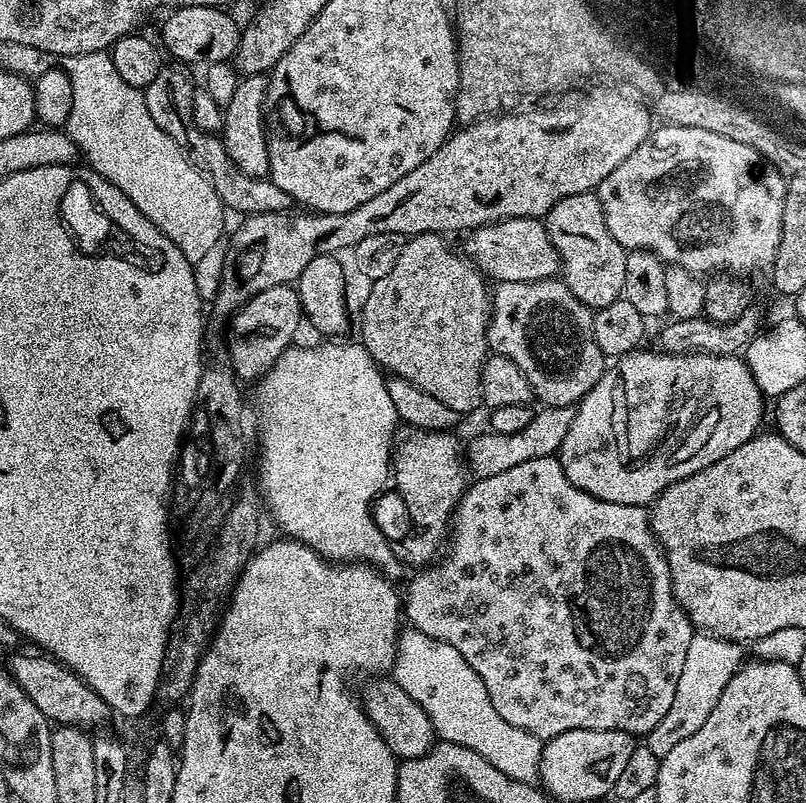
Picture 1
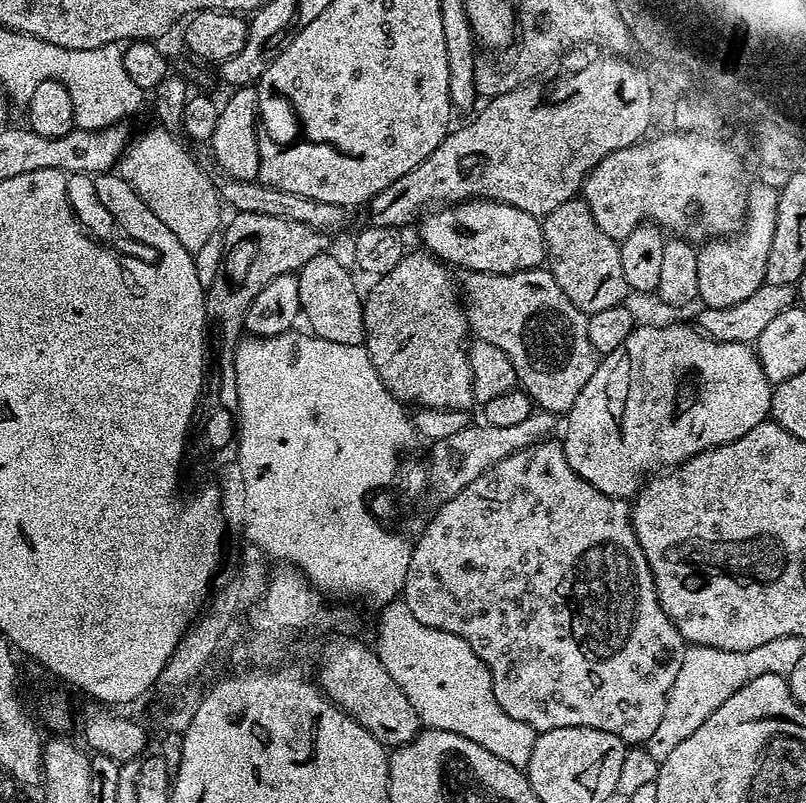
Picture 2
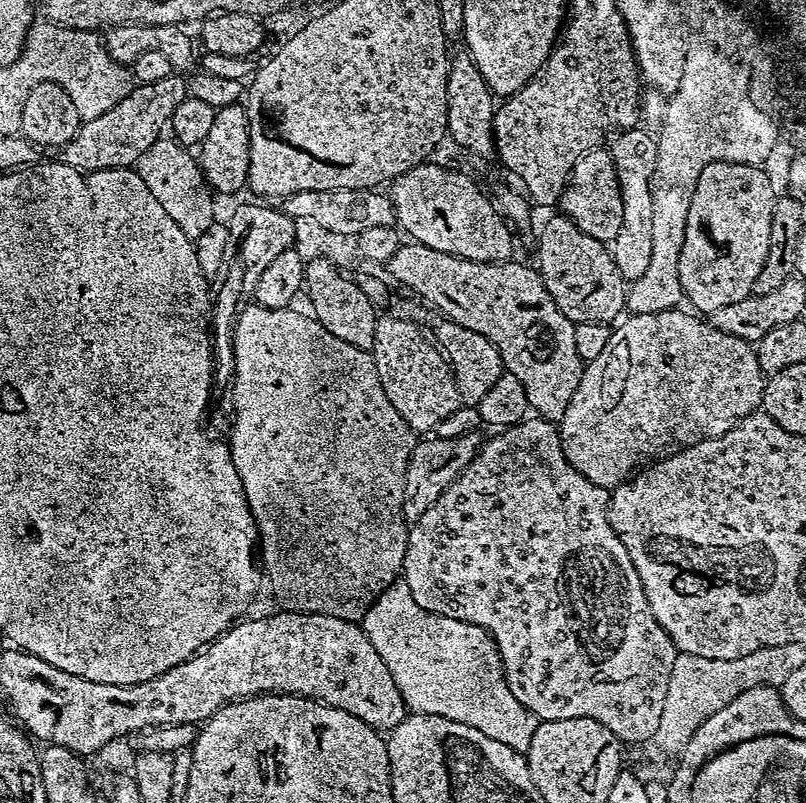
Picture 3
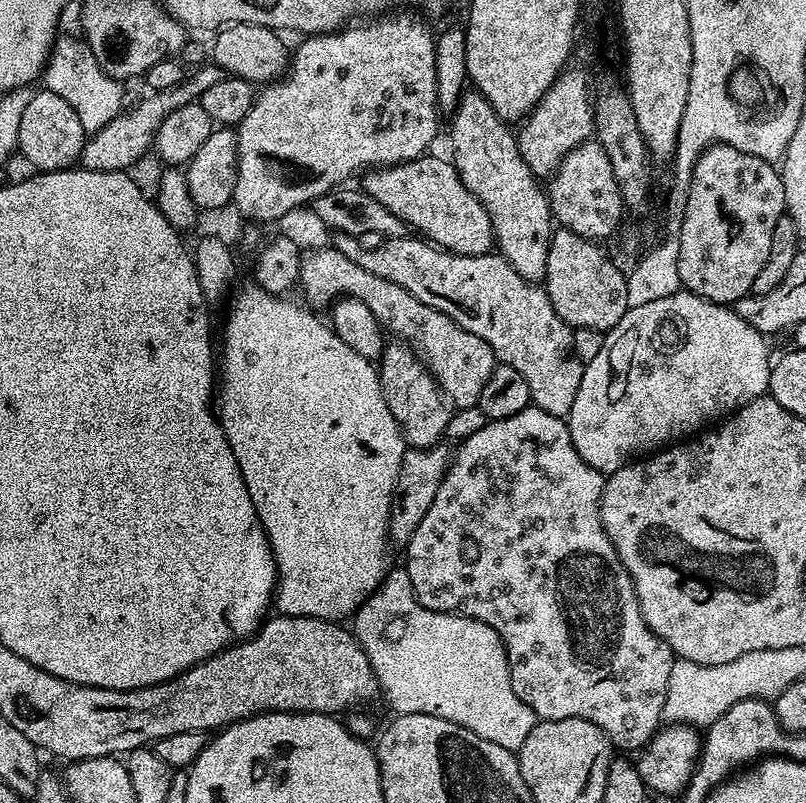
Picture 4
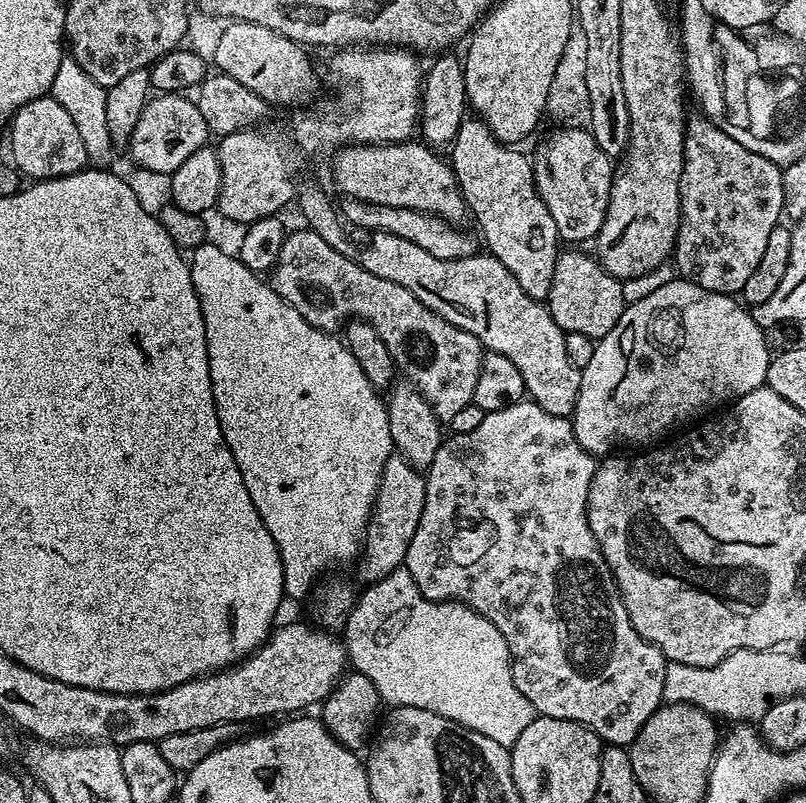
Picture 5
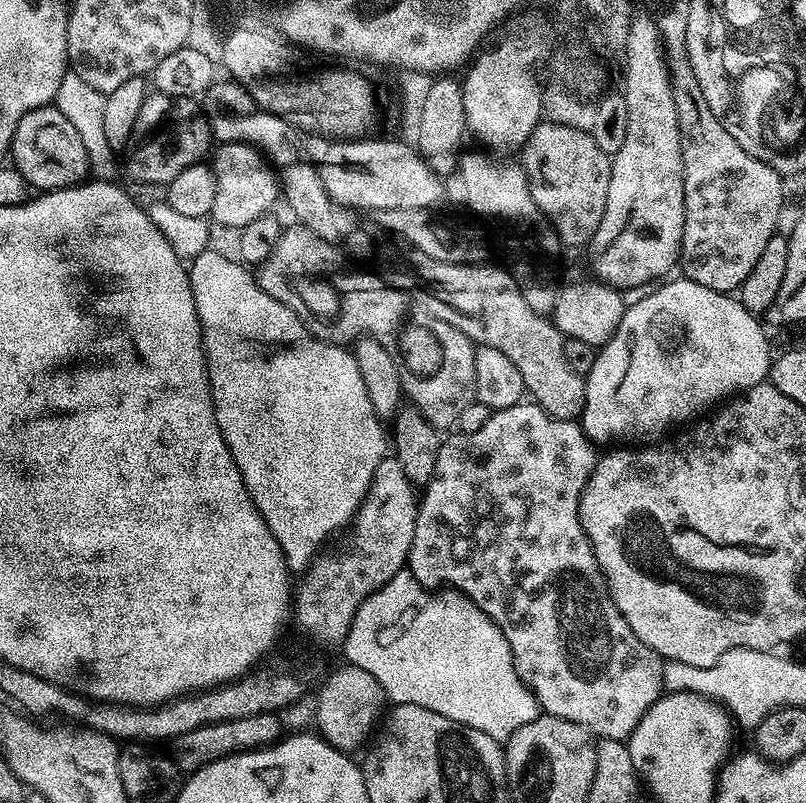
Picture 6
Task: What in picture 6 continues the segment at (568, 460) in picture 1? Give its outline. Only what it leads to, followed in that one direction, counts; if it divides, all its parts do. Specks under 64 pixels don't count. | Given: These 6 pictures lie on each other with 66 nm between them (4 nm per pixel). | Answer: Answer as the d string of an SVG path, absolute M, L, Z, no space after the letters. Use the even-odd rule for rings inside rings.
M683 278L671 280L669 279L667 282L653 287L652 292L646 294L646 298L642 298L642 302L634 302L633 304L627 305L624 309L624 317L618 326L618 330L604 343L604 347L597 351L594 366L589 370L584 381L584 385L586 386L586 402L584 403L584 412L580 415L578 421L580 427L584 429L584 433L593 442L599 442L599 440L616 440L612 442L644 442L647 441L644 440L647 436L656 436L652 438L663 437L665 435L663 432L671 424L681 423L680 425L683 425L685 422L707 413L709 410L715 409L721 402L727 401L729 398L741 392L745 392L748 388L763 384L769 379L770 355L768 356L768 336L764 333L763 326L756 321L759 319L753 313L747 312L740 305L739 299L727 291L711 288L710 286L698 286L698 282L685 280Z

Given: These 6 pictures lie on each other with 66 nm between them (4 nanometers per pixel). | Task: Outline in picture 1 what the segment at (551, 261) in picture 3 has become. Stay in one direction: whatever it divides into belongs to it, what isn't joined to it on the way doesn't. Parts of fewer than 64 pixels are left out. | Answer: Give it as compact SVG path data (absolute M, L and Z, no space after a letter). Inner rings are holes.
M592 192L570 195L543 217L544 229L562 261L562 279L568 289L593 310L610 306L625 295L628 252L610 234L599 197Z

